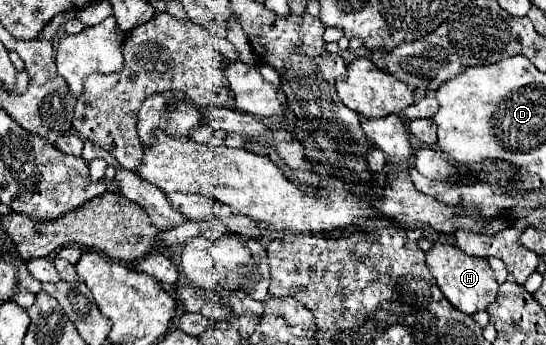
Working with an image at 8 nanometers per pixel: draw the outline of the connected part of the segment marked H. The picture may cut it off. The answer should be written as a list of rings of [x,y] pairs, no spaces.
[[[435,244],[427,252],[427,266],[429,266],[437,286],[445,294],[445,298],[457,310],[461,310],[465,314],[475,314],[475,312],[485,310],[489,304],[495,302],[499,284],[493,280],[493,272],[483,258],[469,256],[463,250],[459,250],[457,246],[451,246],[451,244]]]

